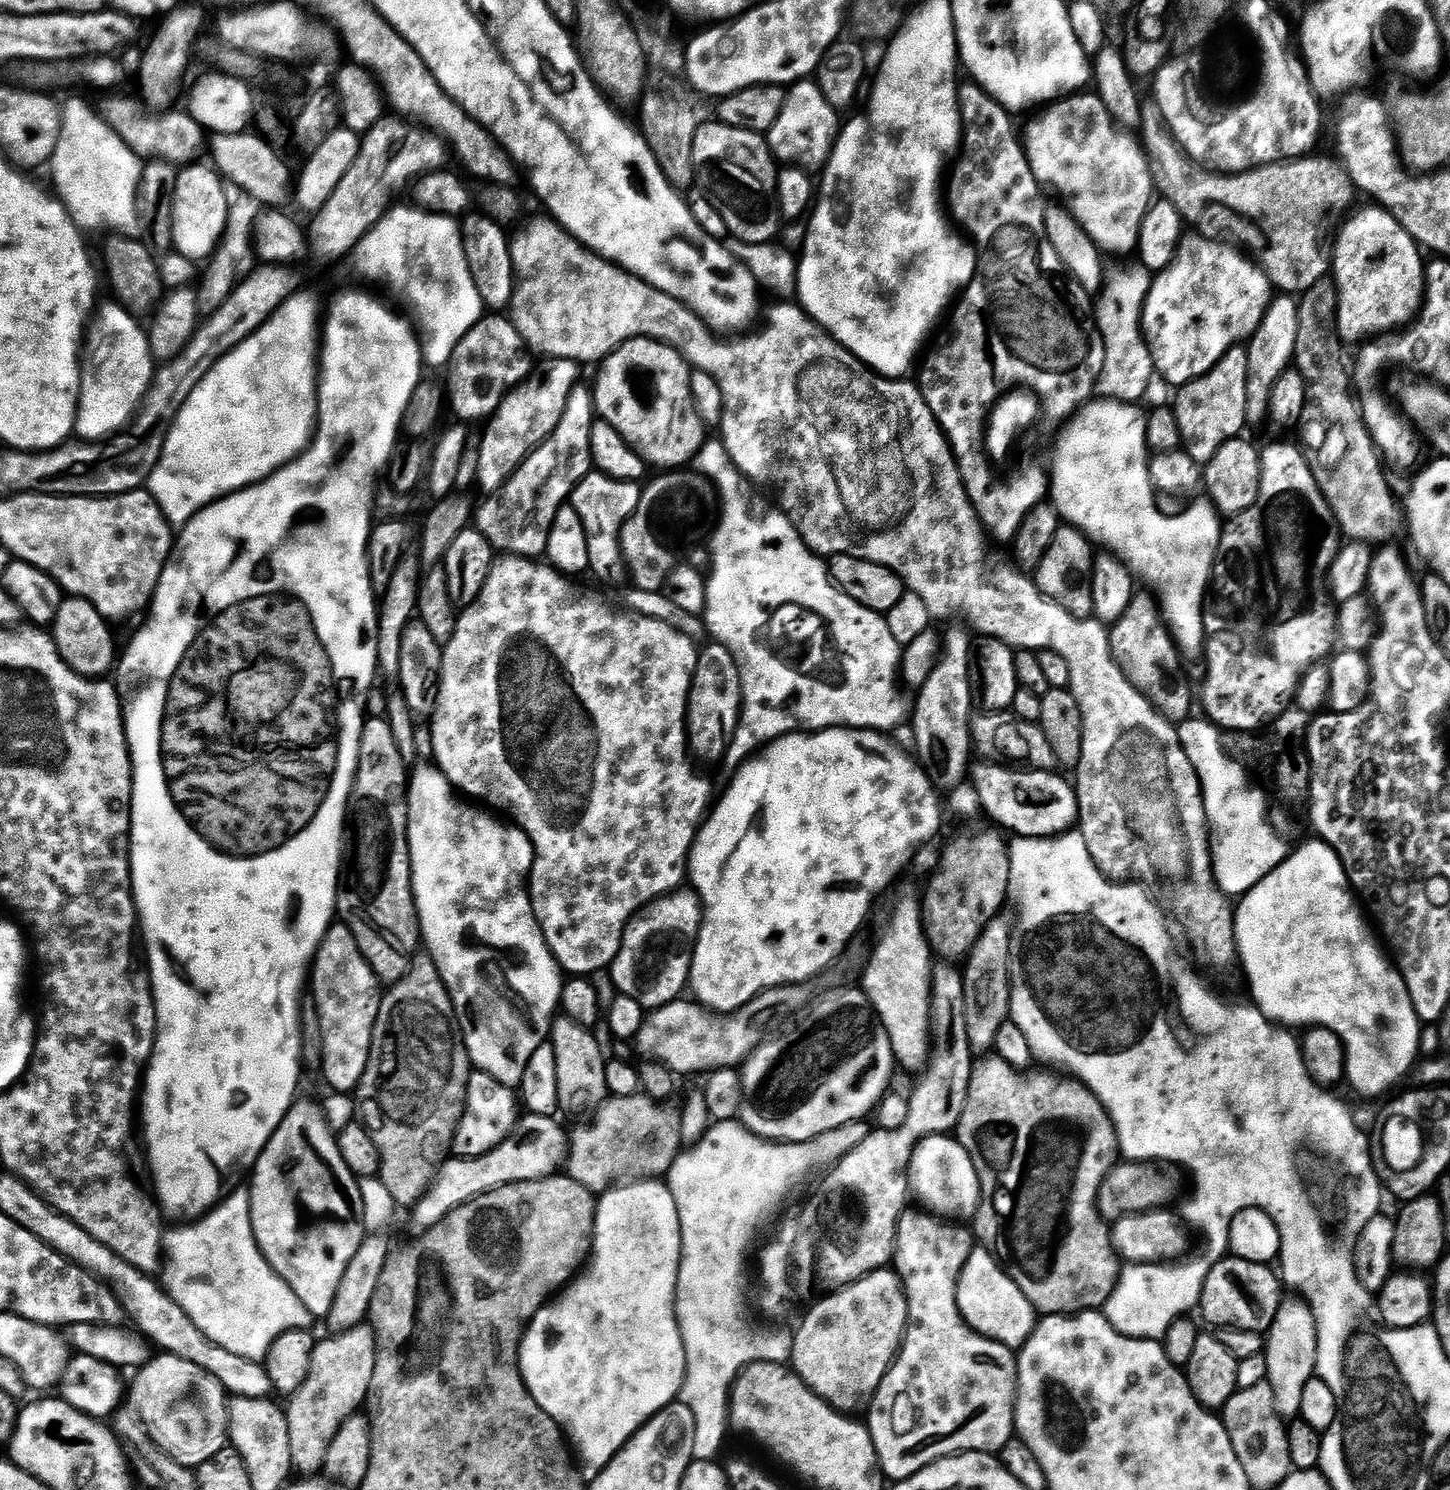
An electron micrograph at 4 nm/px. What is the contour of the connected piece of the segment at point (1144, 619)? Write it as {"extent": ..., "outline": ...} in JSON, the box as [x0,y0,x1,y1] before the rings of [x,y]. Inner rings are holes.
{"extent":[1111,591,1193,722],"outline":[[[1137,591],[1130,606],[1126,606],[1126,614],[1111,625],[1112,657],[1130,683],[1156,707],[1165,720],[1179,722],[1189,719],[1193,715],[1192,688],[1180,669],[1180,650],[1164,623],[1156,596],[1144,592]]]}

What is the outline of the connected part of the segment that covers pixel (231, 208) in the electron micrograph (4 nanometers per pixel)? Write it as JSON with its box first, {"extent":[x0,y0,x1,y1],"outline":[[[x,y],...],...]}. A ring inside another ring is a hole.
{"extent":[197,179,262,319],"outline":[[[223,179],[222,190],[225,191],[227,206],[226,230],[220,239],[220,245],[207,263],[202,284],[197,287],[198,312],[203,319],[213,316],[222,306],[226,298],[235,288],[238,280],[236,270],[238,266],[254,254],[254,231],[257,218],[260,216],[262,206],[248,190],[233,180]]]}

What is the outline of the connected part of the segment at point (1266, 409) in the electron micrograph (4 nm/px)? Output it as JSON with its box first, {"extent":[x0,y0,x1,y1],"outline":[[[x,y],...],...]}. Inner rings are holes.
{"extent":[1247,294,1299,426],"outline":[[[1290,294],[1277,295],[1267,310],[1259,330],[1252,336],[1247,358],[1247,425],[1258,426],[1267,421],[1270,413],[1271,394],[1282,373],[1295,359],[1298,340],[1299,301]]]}

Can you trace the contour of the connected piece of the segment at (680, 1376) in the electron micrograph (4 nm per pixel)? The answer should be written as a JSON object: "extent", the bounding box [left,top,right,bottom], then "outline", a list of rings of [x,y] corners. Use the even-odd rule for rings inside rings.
{"extent":[520,1178,686,1474],"outline":[[[644,1178],[639,1181],[640,1192],[616,1192],[609,1190],[599,1197],[596,1205],[596,1233],[592,1236],[591,1259],[586,1267],[557,1295],[538,1310],[536,1317],[529,1322],[520,1342],[520,1373],[524,1385],[542,1410],[557,1420],[564,1429],[565,1437],[580,1451],[579,1459],[584,1459],[583,1467],[595,1474],[612,1461],[614,1454],[626,1446],[638,1429],[651,1416],[657,1416],[663,1408],[667,1408],[679,1397],[680,1388],[684,1385],[686,1374],[686,1350],[680,1333],[680,1323],[676,1320],[676,1287],[678,1286],[678,1270],[682,1254],[682,1234],[678,1222],[678,1206],[674,1206],[674,1194],[670,1194],[667,1183],[656,1178]]]}

